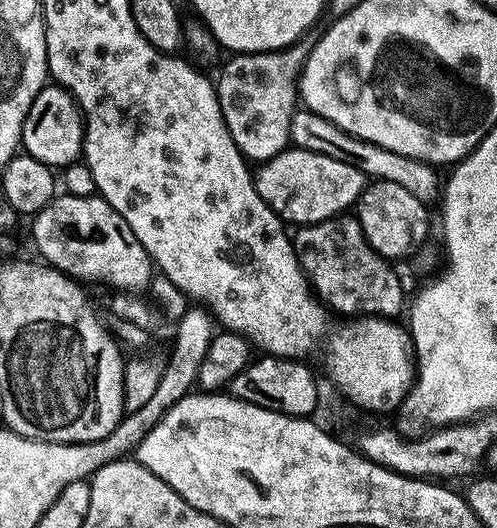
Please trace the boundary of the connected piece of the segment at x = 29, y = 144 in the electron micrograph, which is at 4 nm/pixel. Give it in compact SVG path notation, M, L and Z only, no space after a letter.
M47 85L35 97L25 118L21 147L24 154L43 161L54 169L64 169L82 158L85 146L83 112L77 100L60 85Z

